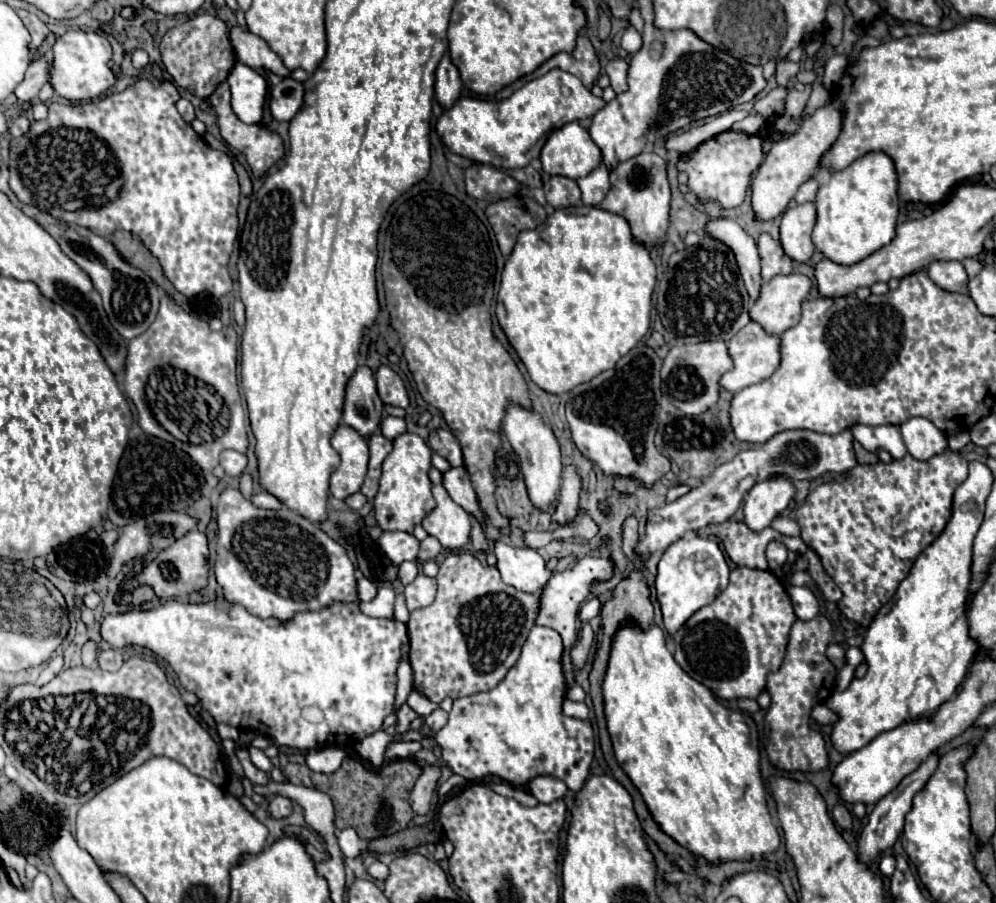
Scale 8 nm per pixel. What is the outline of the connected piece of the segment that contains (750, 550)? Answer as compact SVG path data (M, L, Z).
M724 522L724 524L712 524L710 532L724 544L728 556L738 566L746 568L760 568L766 570L766 544L770 540L782 540L786 548L796 554L804 554L808 546L800 538L788 538L776 532L774 528L766 528L762 532L752 532L744 522Z

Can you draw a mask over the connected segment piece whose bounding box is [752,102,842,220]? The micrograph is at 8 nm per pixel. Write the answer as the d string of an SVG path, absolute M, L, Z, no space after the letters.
M828 102L824 108L816 110L814 116L806 118L796 134L772 142L756 178L752 180L752 208L762 220L772 220L786 210L788 202L794 198L798 186L818 172L818 162L822 154L836 142L842 128L842 108L836 102Z

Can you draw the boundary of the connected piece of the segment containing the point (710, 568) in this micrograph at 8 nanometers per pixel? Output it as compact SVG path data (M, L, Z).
M696 534L684 536L672 542L658 562L656 574L656 598L662 610L664 628L670 636L702 606L710 604L728 586L730 568L724 560L720 546L710 538L700 538Z

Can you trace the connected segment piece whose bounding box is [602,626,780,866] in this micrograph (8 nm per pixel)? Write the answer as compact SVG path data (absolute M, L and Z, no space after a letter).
M622 626L616 636L614 636L614 644L612 644L612 652L610 652L610 662L608 662L608 672L604 678L604 710L606 710L606 720L608 720L608 732L612 736L612 744L614 744L614 752L616 752L616 760L620 762L622 770L628 774L628 778L632 780L632 784L640 790L654 822L662 828L664 834L672 836L672 840L676 840L680 846L688 848L688 852L692 852L694 856L700 856L704 860L708 860L712 866L728 862L728 860L750 860L752 856L762 856L762 854L770 854L776 852L780 846L780 834L776 830L776 826L772 824L772 816L768 812L768 804L766 804L766 790L764 790L764 782L760 778L760 766L758 766L758 732L756 732L756 724L752 722L752 718L744 712L734 712L726 706L722 706L716 696L700 682L692 680L674 660L674 656L670 654L670 650L666 648L666 640L664 640L664 632L658 626L650 626L648 634L642 632L636 626Z

